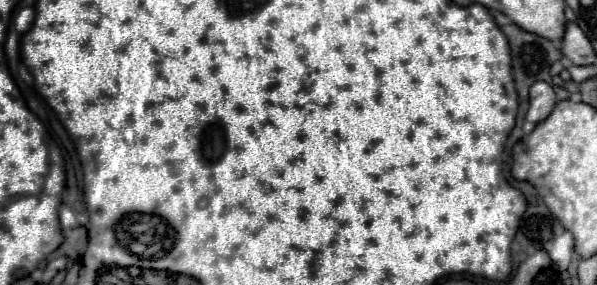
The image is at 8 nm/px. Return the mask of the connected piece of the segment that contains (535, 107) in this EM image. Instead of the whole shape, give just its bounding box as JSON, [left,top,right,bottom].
[526,81,556,123]

